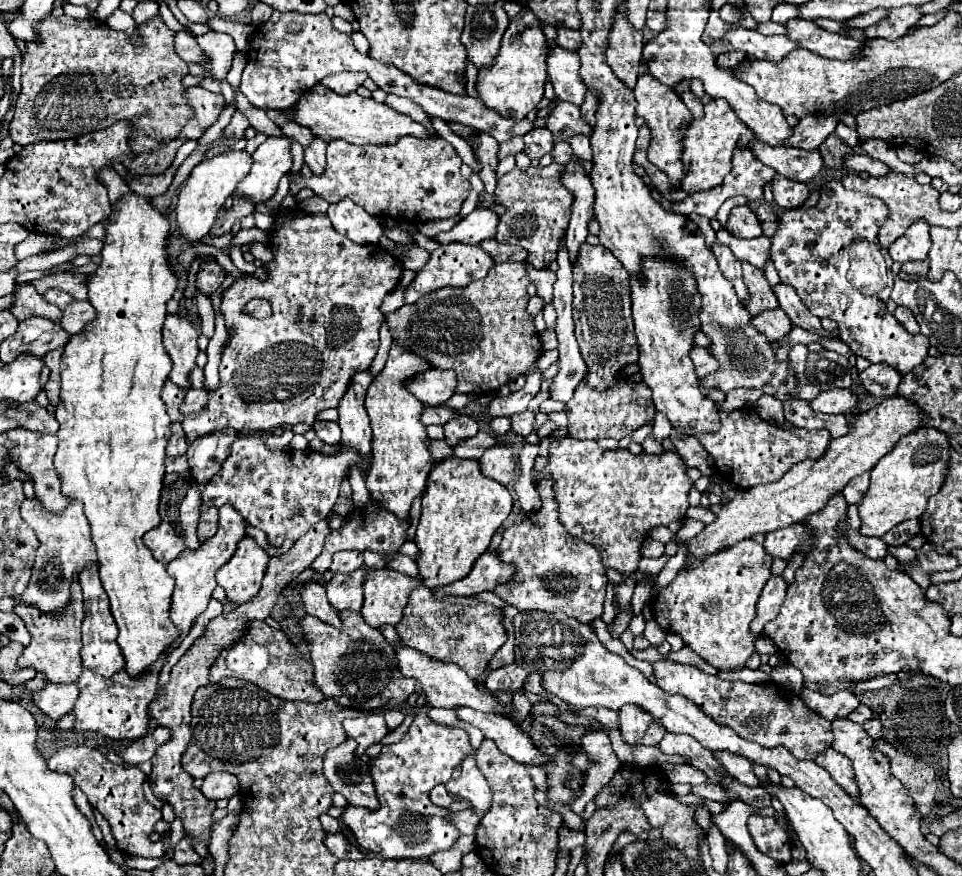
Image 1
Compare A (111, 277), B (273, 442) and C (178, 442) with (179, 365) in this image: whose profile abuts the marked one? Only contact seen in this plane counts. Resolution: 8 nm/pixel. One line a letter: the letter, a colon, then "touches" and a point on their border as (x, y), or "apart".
A: touches (164, 347)
B: apart
C: apart

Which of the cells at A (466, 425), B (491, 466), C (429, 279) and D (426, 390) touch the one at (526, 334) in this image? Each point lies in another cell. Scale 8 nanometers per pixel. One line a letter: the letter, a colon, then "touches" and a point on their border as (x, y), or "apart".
A: apart
B: apart
C: touches (449, 286)
D: touches (452, 371)

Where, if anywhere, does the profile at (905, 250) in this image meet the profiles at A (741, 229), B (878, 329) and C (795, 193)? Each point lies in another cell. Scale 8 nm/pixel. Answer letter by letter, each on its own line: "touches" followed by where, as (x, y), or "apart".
A: apart
B: touches (890, 255)
C: apart

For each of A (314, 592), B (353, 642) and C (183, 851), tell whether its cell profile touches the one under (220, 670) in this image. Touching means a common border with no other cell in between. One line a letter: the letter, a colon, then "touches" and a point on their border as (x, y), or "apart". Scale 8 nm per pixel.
A: apart
B: touches (314, 680)
C: apart

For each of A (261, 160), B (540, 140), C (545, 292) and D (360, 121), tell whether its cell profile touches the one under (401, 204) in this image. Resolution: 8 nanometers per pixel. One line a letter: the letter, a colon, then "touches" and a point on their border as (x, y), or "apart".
A: touches (291, 166)
B: apart
C: apart
D: touches (379, 145)

